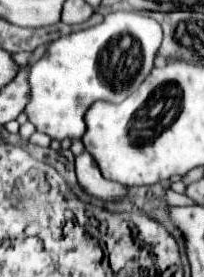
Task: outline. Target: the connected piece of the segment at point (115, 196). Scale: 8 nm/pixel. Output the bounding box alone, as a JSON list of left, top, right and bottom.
[76,151,128,203]

